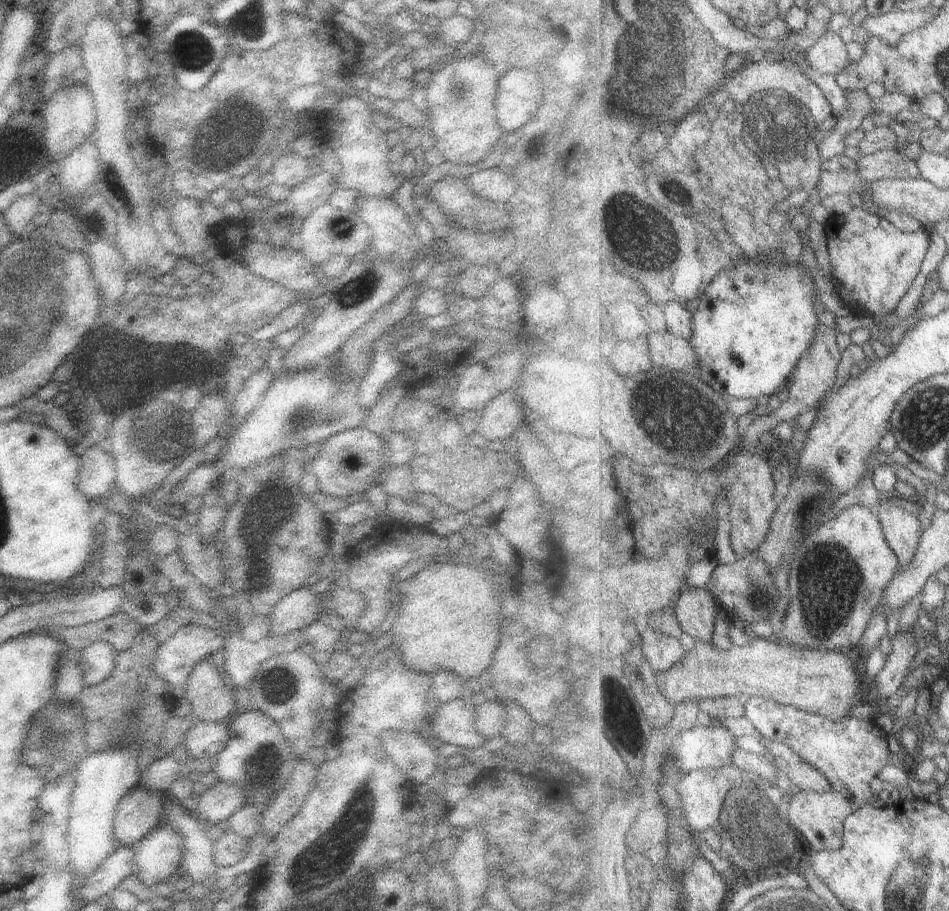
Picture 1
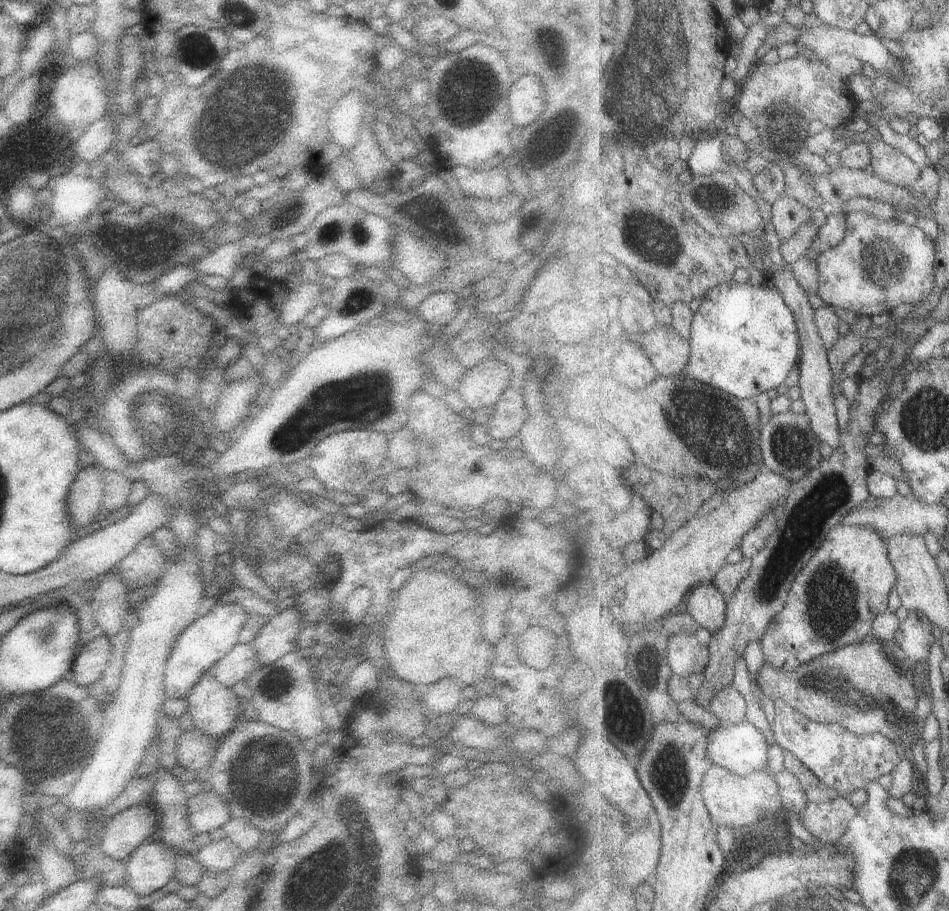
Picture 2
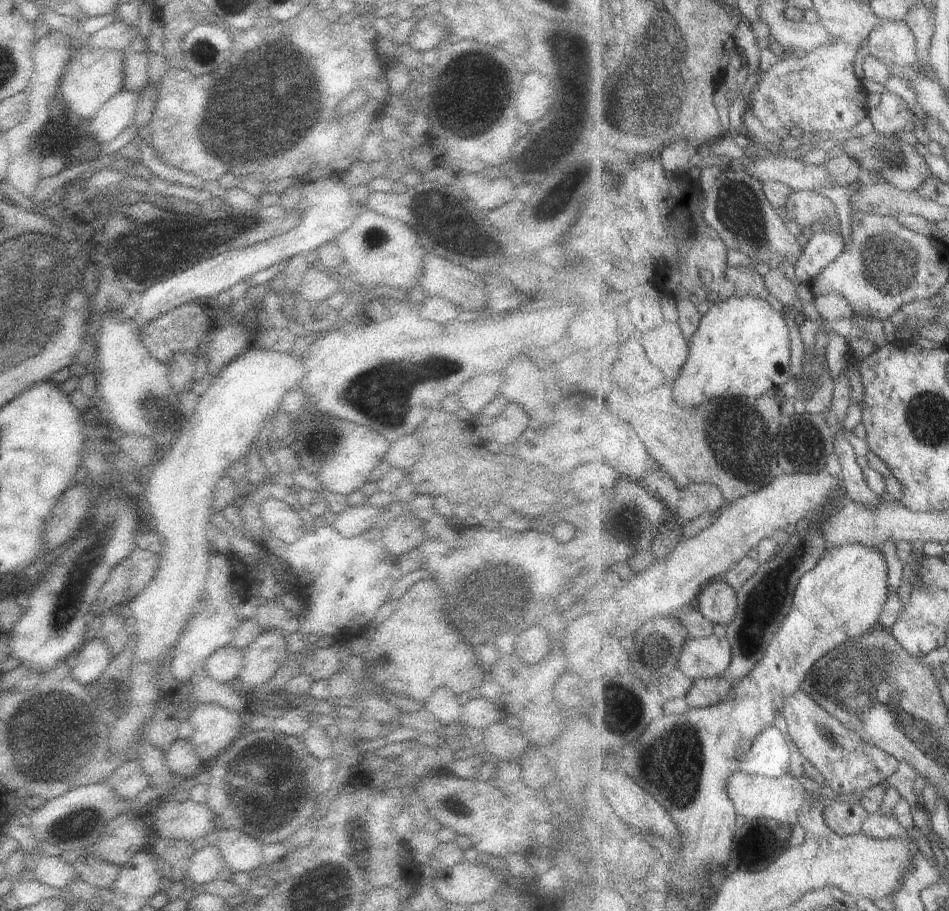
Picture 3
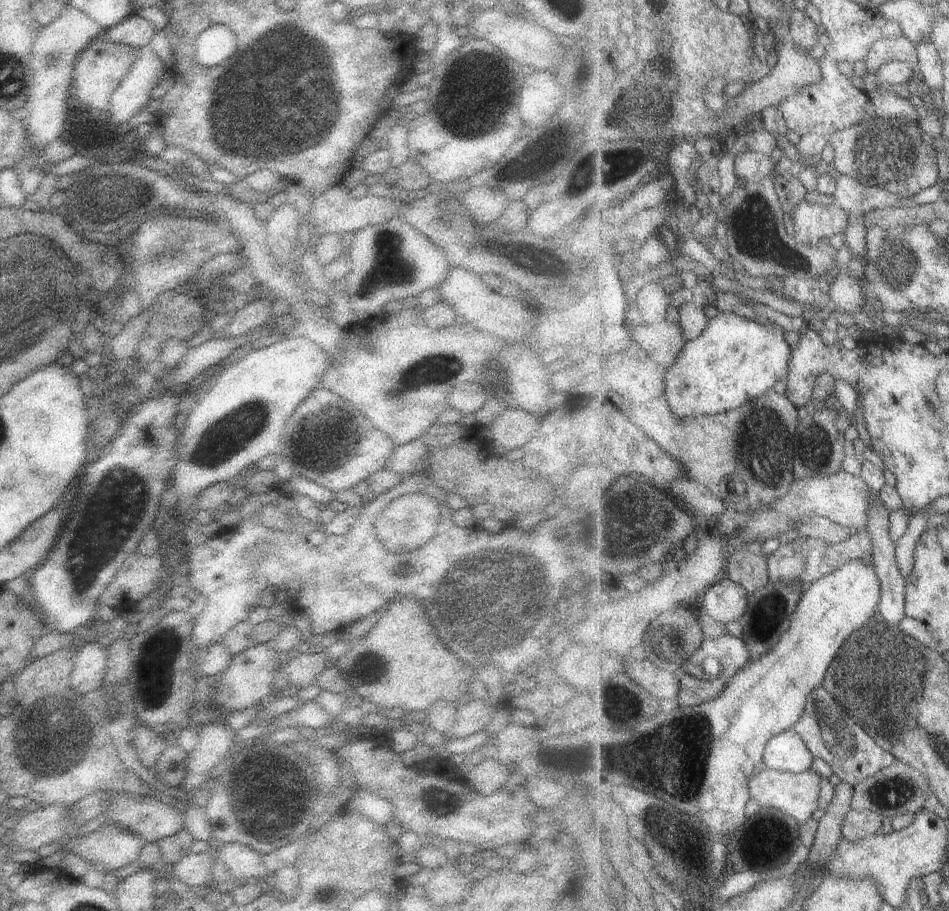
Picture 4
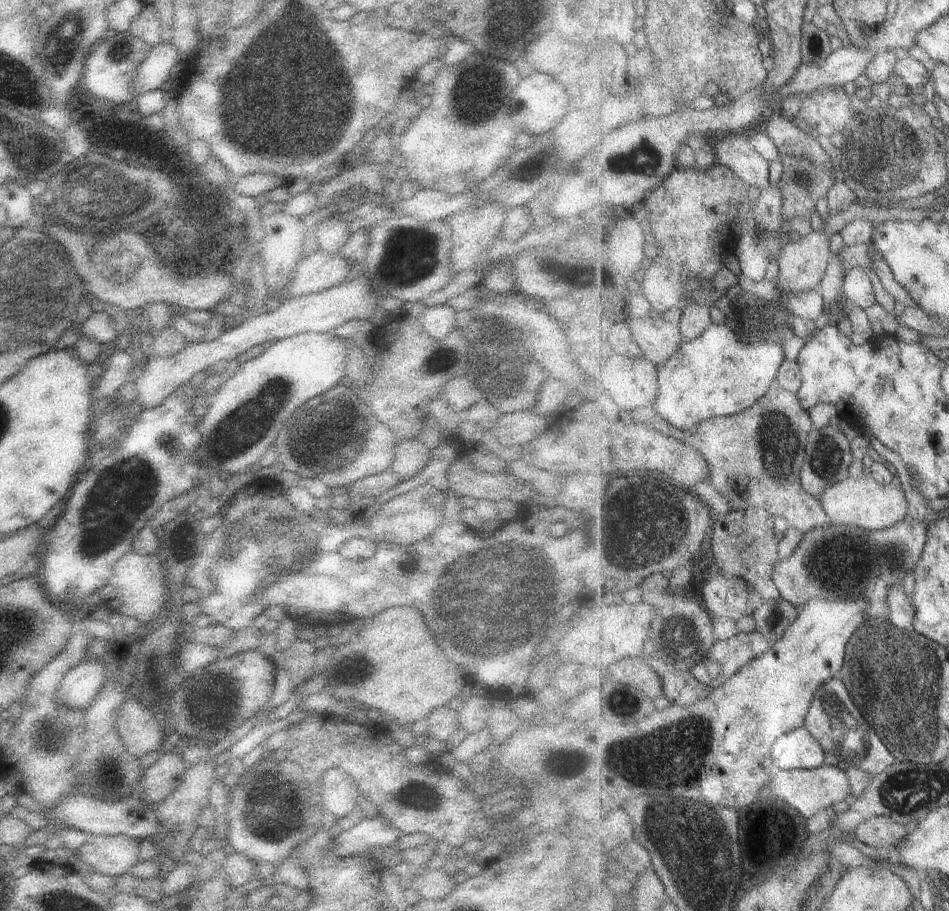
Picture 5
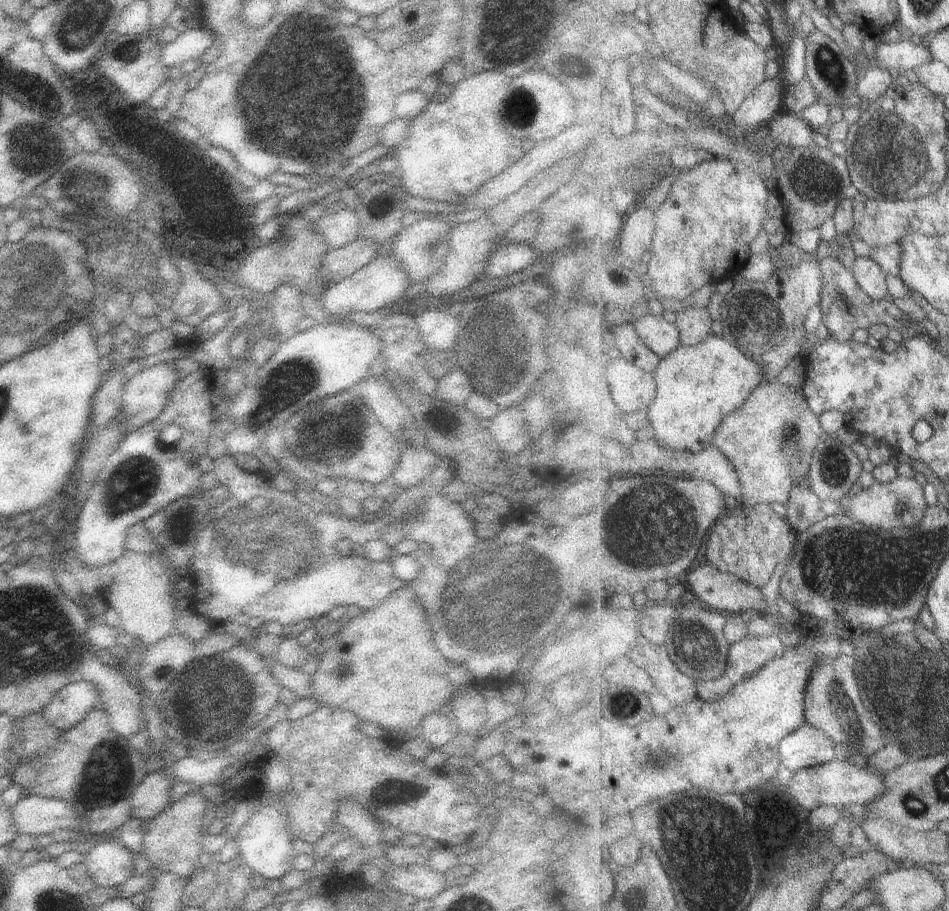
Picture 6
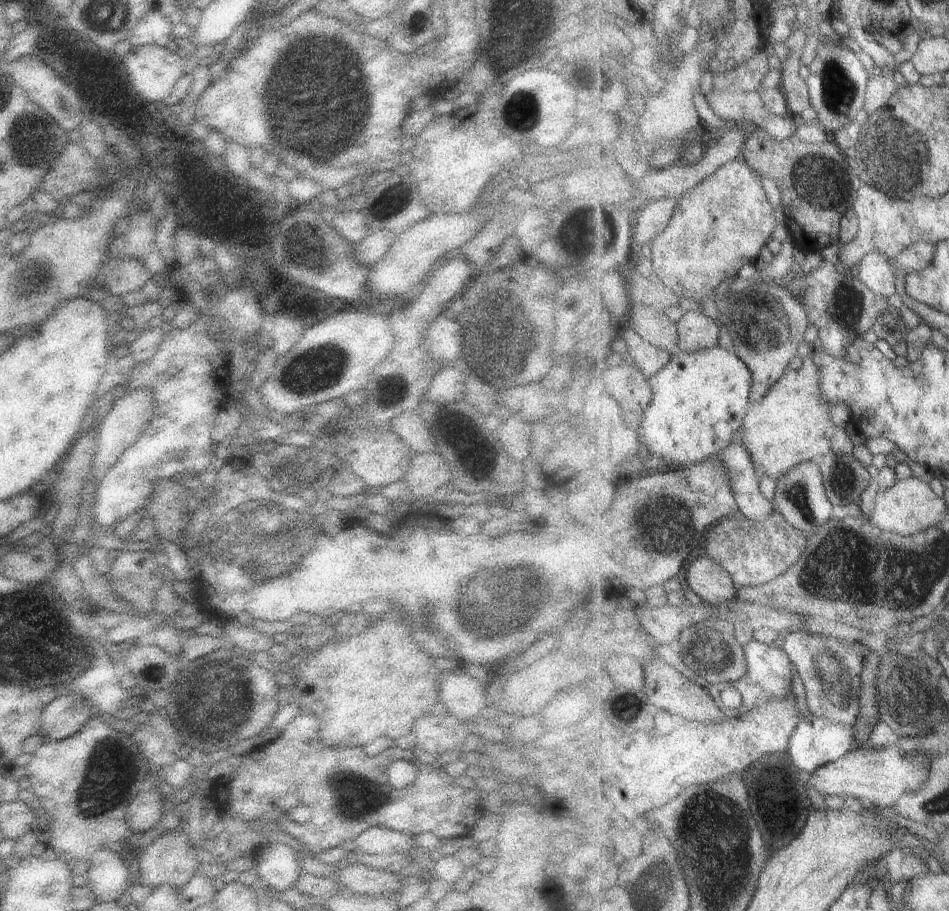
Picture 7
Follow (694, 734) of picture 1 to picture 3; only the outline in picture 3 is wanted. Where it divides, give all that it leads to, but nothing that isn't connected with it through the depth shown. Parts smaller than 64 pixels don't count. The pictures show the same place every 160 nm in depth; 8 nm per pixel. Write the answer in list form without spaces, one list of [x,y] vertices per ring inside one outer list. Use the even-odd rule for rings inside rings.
[[[781,725],[767,728],[740,756],[745,772],[777,777],[791,773],[791,744]]]

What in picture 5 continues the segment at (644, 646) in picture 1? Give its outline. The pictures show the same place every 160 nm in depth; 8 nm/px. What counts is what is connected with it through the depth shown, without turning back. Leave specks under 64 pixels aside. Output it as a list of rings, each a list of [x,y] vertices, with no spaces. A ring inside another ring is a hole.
[[[757,630],[750,633],[740,632],[729,640],[715,641],[708,656],[695,665],[691,672],[711,690],[716,689],[725,684],[736,672],[741,671],[746,664],[765,655],[772,646],[772,642]],[[707,659],[723,664],[723,672],[717,678],[713,678],[707,672]]]

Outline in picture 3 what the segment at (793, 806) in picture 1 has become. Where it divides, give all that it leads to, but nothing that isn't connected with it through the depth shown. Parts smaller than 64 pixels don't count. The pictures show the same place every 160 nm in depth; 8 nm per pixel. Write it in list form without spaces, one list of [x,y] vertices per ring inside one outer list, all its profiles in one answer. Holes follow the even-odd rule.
[[[836,799],[827,803],[824,819],[833,832],[841,836],[856,835],[862,832],[865,821],[870,813],[860,803],[843,802]]]

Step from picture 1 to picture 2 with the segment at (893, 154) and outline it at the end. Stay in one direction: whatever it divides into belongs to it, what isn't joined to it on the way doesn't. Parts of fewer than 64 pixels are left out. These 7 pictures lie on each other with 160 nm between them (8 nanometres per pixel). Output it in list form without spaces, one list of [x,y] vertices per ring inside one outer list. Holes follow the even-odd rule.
[[[882,139],[870,144],[869,164],[873,173],[883,180],[909,187],[922,173],[922,168],[908,154]]]

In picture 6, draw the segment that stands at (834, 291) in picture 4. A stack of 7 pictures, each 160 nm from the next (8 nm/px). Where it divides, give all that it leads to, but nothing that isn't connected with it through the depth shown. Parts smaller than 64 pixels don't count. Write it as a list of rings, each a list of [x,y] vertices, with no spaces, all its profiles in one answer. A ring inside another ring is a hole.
[[[856,257],[852,273],[858,285],[875,300],[887,298],[887,276],[873,257]]]

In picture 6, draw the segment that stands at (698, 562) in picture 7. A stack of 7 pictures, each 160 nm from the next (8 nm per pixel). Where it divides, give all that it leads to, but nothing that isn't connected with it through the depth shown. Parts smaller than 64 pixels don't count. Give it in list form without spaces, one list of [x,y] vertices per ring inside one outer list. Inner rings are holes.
[[[707,562],[688,574],[690,596],[723,614],[735,615],[747,610],[765,612],[767,602],[758,586],[734,574],[720,571]]]

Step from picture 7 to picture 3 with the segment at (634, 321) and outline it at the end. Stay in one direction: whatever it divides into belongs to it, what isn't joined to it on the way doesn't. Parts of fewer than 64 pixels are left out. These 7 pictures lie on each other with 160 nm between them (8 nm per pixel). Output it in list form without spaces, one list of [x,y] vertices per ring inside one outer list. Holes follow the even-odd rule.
[[[663,322],[659,328],[647,330],[643,334],[643,346],[649,360],[671,380],[679,376],[691,350],[690,341],[685,338],[678,322]]]

